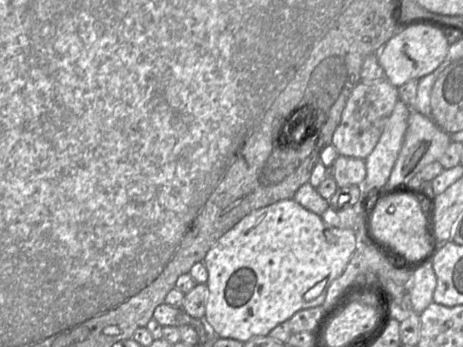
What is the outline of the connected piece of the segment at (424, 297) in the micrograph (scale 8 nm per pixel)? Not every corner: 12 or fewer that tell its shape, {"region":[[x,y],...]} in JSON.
{"region":[[432,262],[410,278],[408,304],[420,314],[436,288]]}

